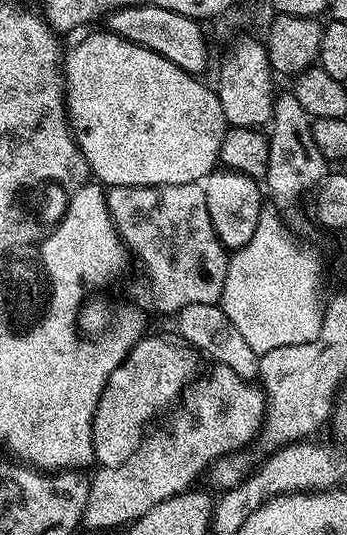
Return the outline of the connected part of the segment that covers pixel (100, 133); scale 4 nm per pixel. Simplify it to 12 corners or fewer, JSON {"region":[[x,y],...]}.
{"region":[[109,32],[65,51],[74,141],[103,187],[202,182],[224,108]]}

